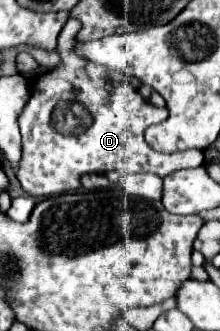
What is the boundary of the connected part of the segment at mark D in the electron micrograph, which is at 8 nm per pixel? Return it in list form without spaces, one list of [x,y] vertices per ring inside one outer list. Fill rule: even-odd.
[[[62,50],[62,66],[40,74],[34,82],[32,96],[18,116],[22,132],[22,162],[18,180],[30,196],[54,196],[80,188],[82,174],[106,174],[110,170],[126,172],[152,172],[160,178],[182,170],[204,164],[202,150],[184,150],[176,154],[162,154],[148,146],[144,132],[148,126],[168,118],[166,108],[156,108],[146,102],[138,90],[128,82],[118,86],[106,76],[106,68],[92,64],[72,50]],[[60,100],[78,100],[92,114],[92,126],[80,136],[62,136],[50,124],[50,114]]]

